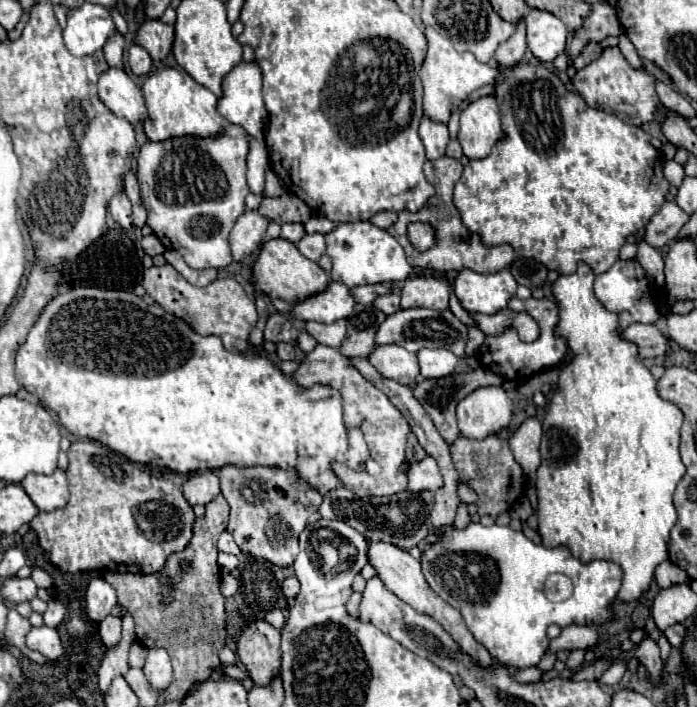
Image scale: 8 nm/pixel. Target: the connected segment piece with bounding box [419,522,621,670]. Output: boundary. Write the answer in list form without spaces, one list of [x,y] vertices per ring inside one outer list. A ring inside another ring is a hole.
[[[471,522],[463,530],[449,526],[445,532],[437,538],[437,542],[429,544],[421,552],[421,568],[423,576],[429,584],[429,588],[441,596],[449,606],[461,612],[469,632],[475,636],[479,644],[483,644],[489,654],[501,664],[511,670],[519,668],[531,668],[537,666],[541,656],[545,654],[549,646],[547,638],[547,626],[559,624],[559,626],[571,626],[571,624],[589,624],[589,622],[603,622],[613,618],[613,598],[619,592],[621,586],[621,568],[613,562],[595,560],[589,564],[583,564],[581,560],[573,558],[573,554],[567,550],[567,546],[555,546],[547,548],[543,544],[531,542],[521,530],[515,530],[511,526],[483,526],[481,522]],[[553,572],[565,574],[573,582],[573,596],[563,602],[551,602],[547,600],[543,592],[545,578]]]

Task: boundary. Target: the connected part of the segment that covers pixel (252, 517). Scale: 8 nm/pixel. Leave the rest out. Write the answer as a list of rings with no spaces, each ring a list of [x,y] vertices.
[[[223,466],[219,470],[219,480],[221,494],[231,506],[227,532],[235,538],[241,552],[263,558],[275,566],[293,566],[299,552],[297,538],[303,532],[307,518],[319,510],[323,496],[291,468]]]

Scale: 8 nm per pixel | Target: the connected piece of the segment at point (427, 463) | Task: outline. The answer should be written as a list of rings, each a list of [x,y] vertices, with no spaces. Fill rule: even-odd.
[[[425,456],[421,462],[411,464],[409,476],[411,478],[409,478],[407,490],[411,490],[411,492],[441,488],[441,472],[439,472],[437,462],[431,456]]]

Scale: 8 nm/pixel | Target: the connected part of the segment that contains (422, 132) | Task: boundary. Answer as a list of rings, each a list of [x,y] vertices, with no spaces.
[[[427,116],[421,120],[419,126],[419,136],[425,144],[425,152],[427,152],[427,160],[437,160],[445,154],[447,142],[449,142],[449,132],[445,124],[437,124],[431,122]]]

